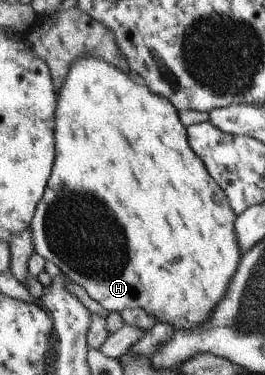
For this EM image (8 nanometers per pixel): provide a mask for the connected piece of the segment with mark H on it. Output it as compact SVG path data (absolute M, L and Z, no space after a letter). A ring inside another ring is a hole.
M98 58L74 60L55 96L53 162L42 197L36 204L28 227L31 229L34 252L43 257L44 261L54 263L65 277L80 285L88 297L104 309L120 313L125 309L140 308L150 314L156 323L168 323L176 332L197 328L209 320L214 306L226 293L241 256L233 226L236 215L231 210L225 193L208 175L204 164L187 144L187 133L177 112L166 98L152 93L132 73L125 74Z

